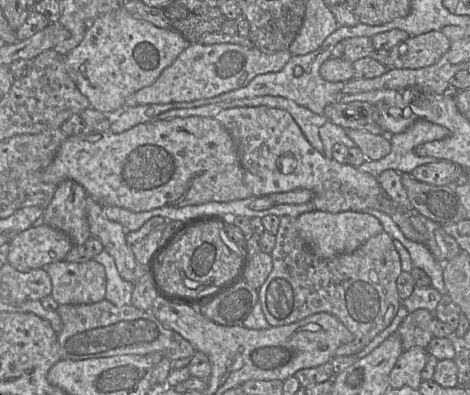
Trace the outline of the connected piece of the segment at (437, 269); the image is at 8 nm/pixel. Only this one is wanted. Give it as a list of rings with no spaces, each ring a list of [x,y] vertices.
[[[365,208],[362,212],[376,217],[383,230],[393,238],[394,247],[400,256],[402,271],[410,273],[413,267],[422,269],[431,279],[432,286],[442,296],[447,295],[443,280],[443,265],[434,258],[424,244],[407,239],[389,215],[372,208]]]

